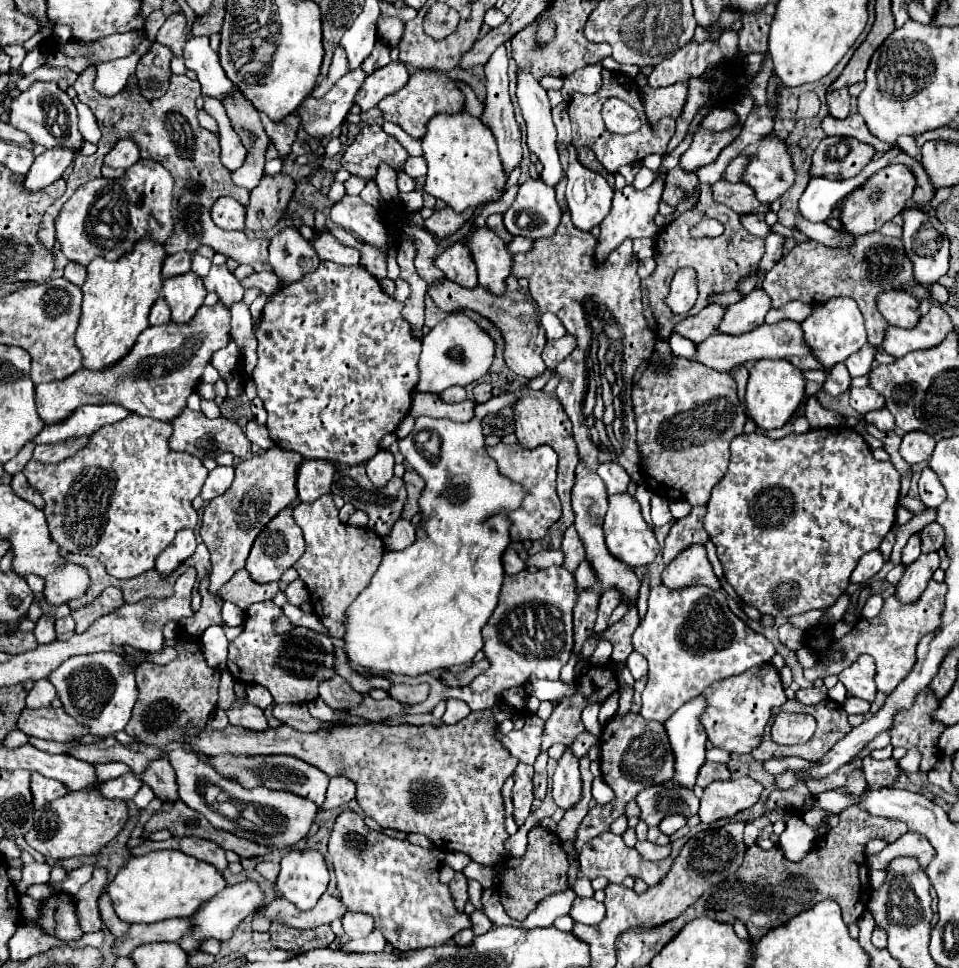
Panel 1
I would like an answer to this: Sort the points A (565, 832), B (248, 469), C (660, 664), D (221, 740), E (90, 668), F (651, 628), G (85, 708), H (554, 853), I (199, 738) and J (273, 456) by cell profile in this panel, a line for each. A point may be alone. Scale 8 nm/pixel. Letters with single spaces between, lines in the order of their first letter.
A
B J
C F
D I
E G
H

